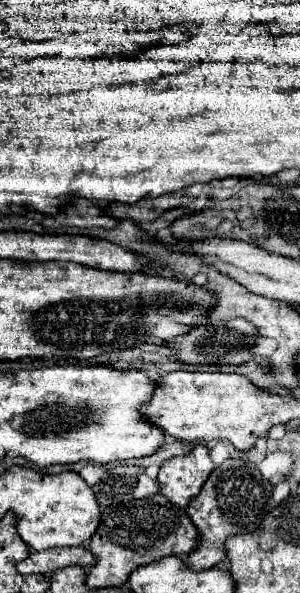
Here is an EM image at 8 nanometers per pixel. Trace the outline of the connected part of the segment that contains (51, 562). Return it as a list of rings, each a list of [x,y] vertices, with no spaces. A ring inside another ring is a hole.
[[[82,546],[78,548],[54,548],[44,552],[30,552],[26,560],[18,564],[18,572],[24,574],[52,574],[64,566],[78,564],[82,568],[92,566],[96,558]]]

